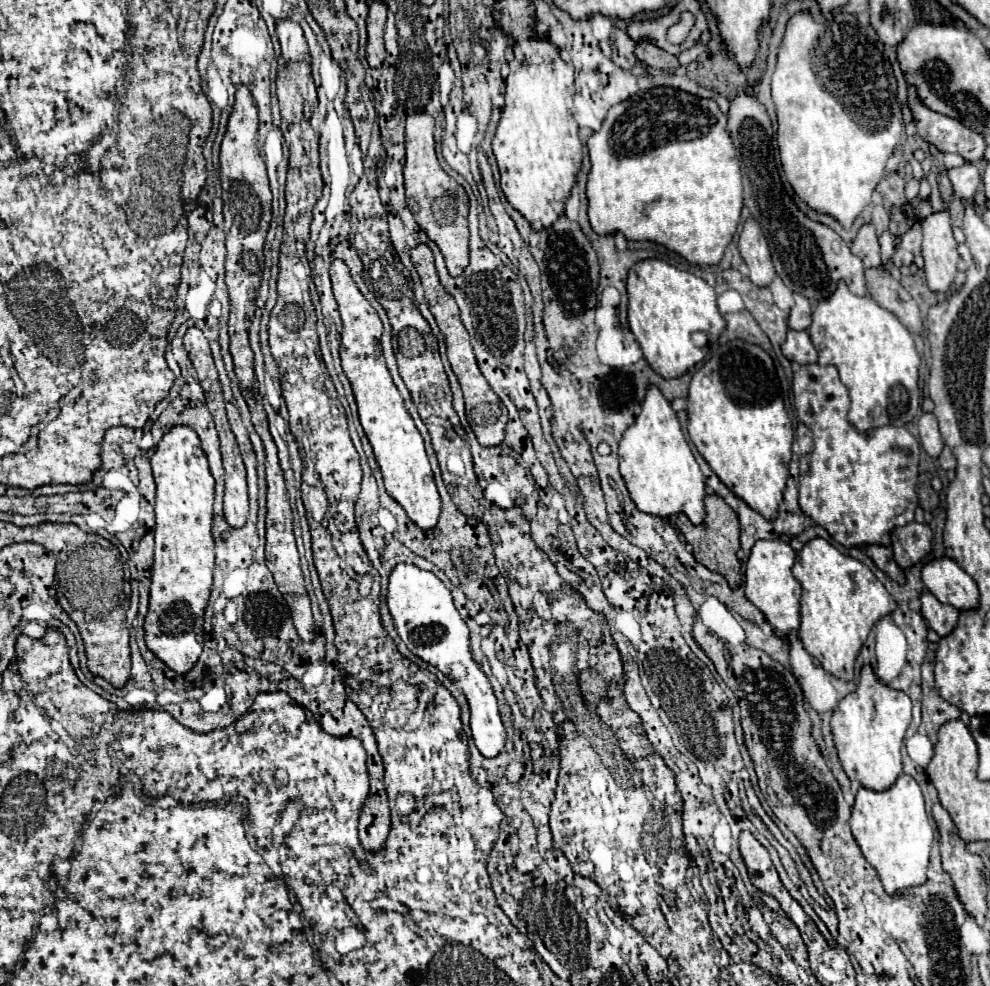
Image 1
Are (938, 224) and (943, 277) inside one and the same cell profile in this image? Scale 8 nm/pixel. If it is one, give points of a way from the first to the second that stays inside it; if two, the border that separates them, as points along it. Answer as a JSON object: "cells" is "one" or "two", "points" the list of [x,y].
{"cells":"one","points":[[943,251]]}

